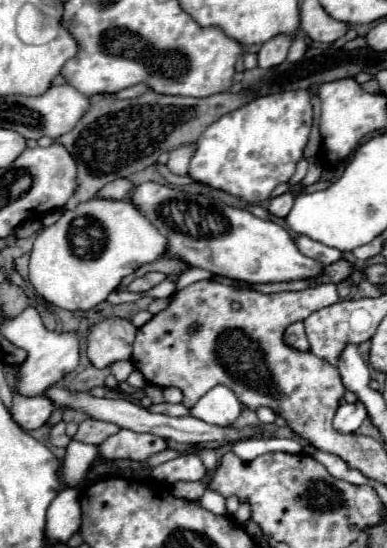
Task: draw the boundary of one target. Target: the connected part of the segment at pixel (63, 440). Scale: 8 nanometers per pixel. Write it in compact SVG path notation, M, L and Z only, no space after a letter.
M59 421L57 425L51 427L49 441L51 441L51 445L57 445L57 447L67 447L67 445L69 445L71 437L67 437L67 433L65 433L65 423L63 423L63 421Z

